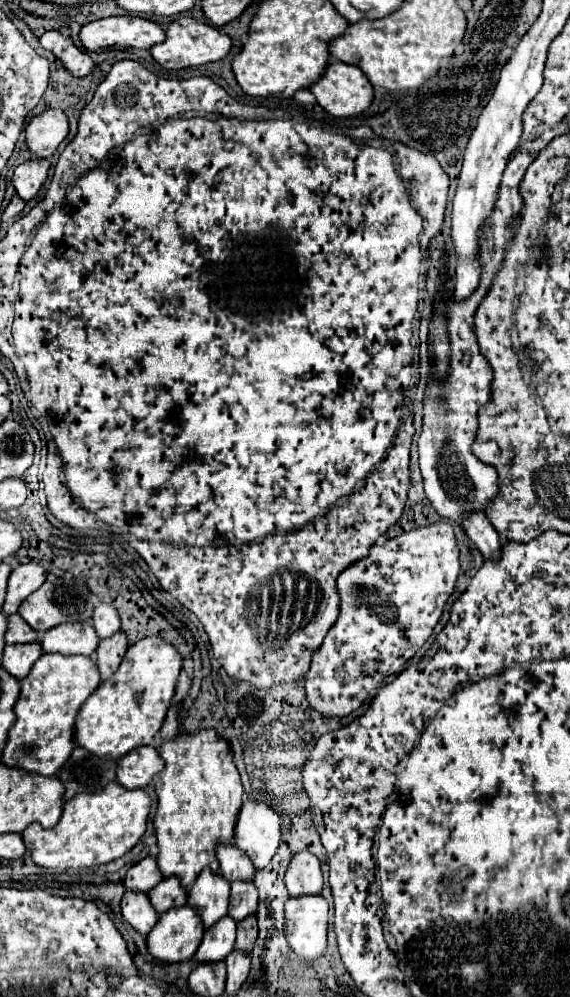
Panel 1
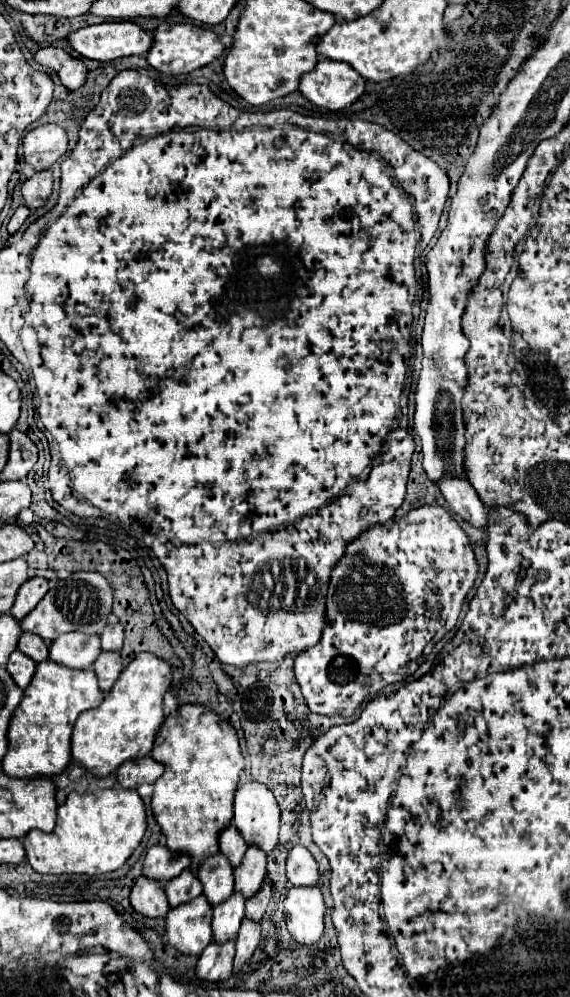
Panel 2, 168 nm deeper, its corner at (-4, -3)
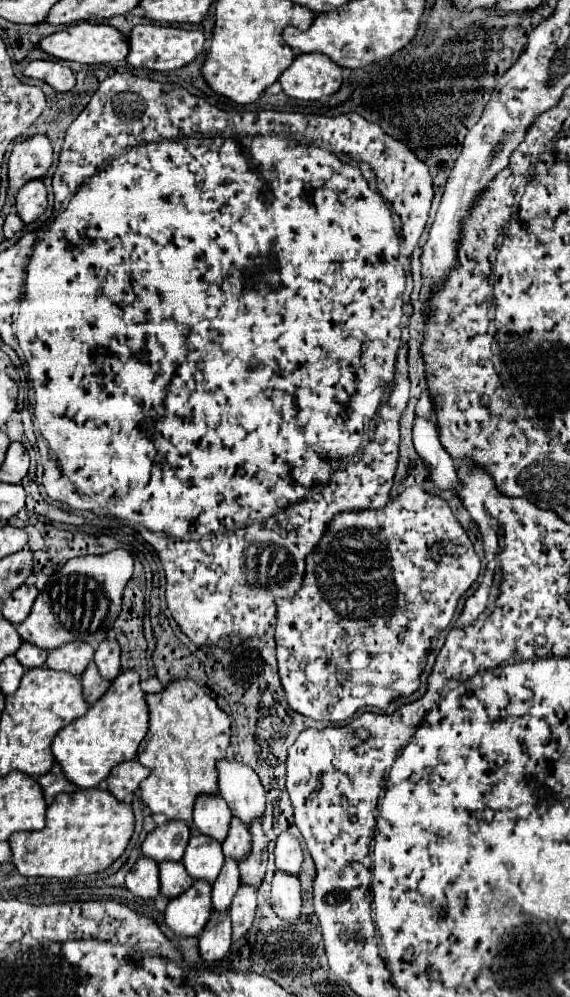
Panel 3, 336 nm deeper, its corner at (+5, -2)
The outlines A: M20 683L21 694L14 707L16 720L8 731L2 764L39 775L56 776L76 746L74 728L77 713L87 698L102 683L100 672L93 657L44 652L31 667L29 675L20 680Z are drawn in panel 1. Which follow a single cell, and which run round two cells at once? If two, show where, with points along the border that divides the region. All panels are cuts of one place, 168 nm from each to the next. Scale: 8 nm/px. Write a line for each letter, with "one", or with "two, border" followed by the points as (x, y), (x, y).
A: one

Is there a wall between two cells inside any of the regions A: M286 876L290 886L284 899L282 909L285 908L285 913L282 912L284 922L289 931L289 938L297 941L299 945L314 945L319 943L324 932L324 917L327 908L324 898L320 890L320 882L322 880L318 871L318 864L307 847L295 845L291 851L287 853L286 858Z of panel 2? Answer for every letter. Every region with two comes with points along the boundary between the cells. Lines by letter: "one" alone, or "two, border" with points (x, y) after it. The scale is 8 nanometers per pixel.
A: two, border (290, 885), (304, 885), (318, 885)

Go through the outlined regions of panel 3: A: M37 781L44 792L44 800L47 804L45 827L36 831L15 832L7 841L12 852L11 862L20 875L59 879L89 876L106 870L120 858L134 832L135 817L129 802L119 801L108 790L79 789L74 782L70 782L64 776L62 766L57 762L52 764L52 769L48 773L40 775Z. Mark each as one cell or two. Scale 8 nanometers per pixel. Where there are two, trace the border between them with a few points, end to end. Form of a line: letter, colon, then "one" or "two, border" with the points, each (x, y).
A: two, border (79, 790), (60, 792), (47, 806)

